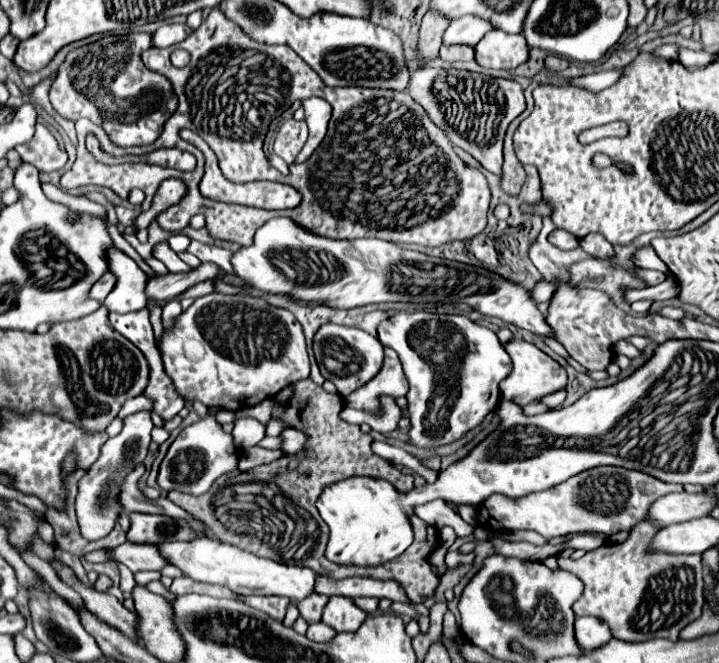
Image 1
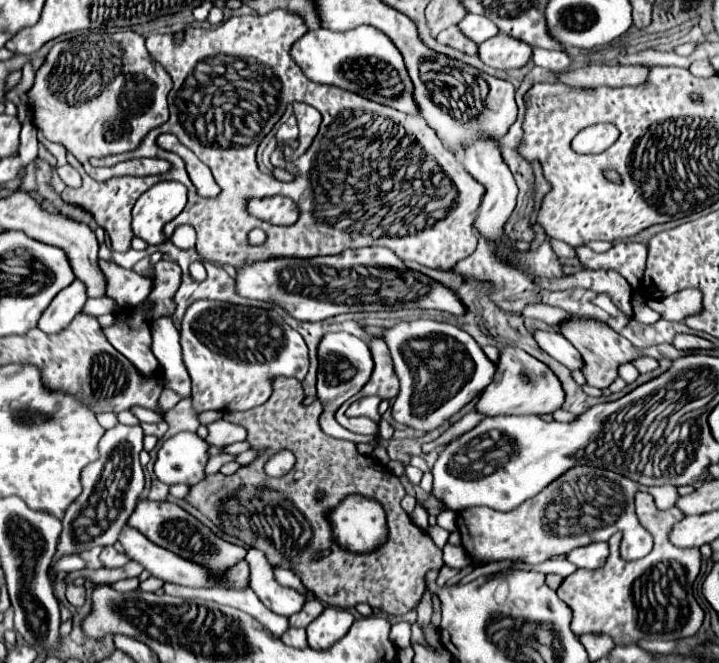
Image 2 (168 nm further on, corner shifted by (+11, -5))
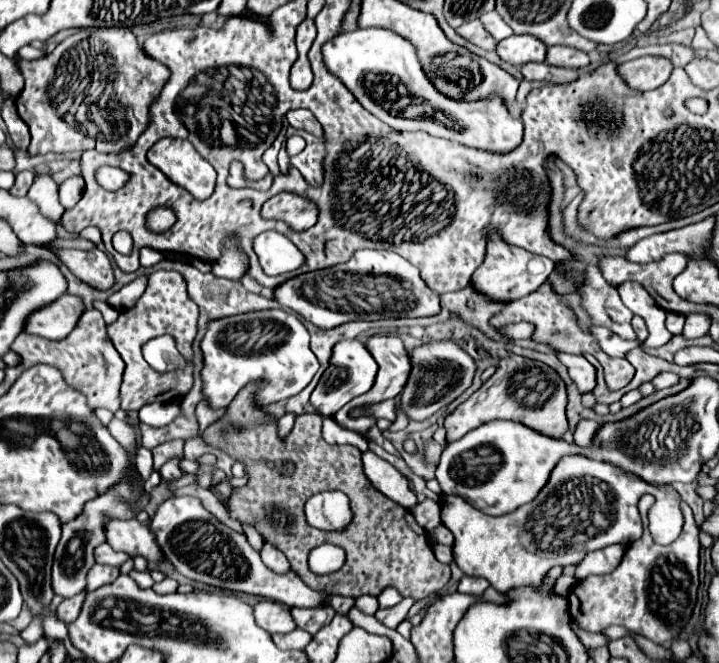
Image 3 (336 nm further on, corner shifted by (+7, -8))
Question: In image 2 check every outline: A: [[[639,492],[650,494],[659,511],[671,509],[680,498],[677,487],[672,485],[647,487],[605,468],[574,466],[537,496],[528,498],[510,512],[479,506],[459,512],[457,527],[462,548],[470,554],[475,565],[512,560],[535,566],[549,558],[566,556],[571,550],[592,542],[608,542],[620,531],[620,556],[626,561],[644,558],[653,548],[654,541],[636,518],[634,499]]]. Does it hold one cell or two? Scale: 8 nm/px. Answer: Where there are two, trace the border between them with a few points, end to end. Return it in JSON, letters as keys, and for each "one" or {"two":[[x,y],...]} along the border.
{"A":"one"}

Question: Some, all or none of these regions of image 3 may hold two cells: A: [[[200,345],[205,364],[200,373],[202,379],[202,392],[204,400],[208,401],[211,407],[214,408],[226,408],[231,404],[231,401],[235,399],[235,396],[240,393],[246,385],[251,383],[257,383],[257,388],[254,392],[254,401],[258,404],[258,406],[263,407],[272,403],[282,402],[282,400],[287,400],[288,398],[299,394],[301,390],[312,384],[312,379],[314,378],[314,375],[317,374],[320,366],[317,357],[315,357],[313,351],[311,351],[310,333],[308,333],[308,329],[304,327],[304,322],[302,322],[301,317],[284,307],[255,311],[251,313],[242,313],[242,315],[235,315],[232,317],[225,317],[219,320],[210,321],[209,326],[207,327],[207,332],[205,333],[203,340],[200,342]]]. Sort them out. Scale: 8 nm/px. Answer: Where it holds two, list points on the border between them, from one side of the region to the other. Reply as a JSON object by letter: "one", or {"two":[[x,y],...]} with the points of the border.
{"A":"one"}

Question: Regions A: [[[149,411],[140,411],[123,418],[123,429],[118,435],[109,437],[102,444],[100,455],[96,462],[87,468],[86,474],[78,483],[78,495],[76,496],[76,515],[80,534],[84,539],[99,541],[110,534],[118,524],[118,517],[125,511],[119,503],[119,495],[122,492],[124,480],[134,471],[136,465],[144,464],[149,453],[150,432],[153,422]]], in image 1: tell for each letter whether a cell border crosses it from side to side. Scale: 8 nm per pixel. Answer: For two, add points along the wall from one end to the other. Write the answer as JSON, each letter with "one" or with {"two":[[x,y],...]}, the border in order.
{"A":"one"}

